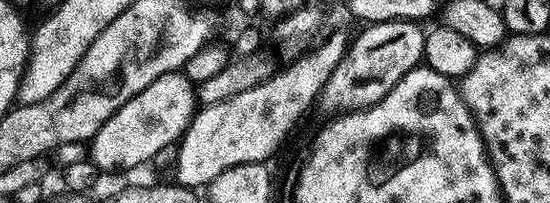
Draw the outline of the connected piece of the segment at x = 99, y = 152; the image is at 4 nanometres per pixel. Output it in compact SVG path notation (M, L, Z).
M179 72L163 74L149 88L137 92L90 139L90 161L100 171L131 170L155 158L166 146L174 147L197 111L196 87Z

